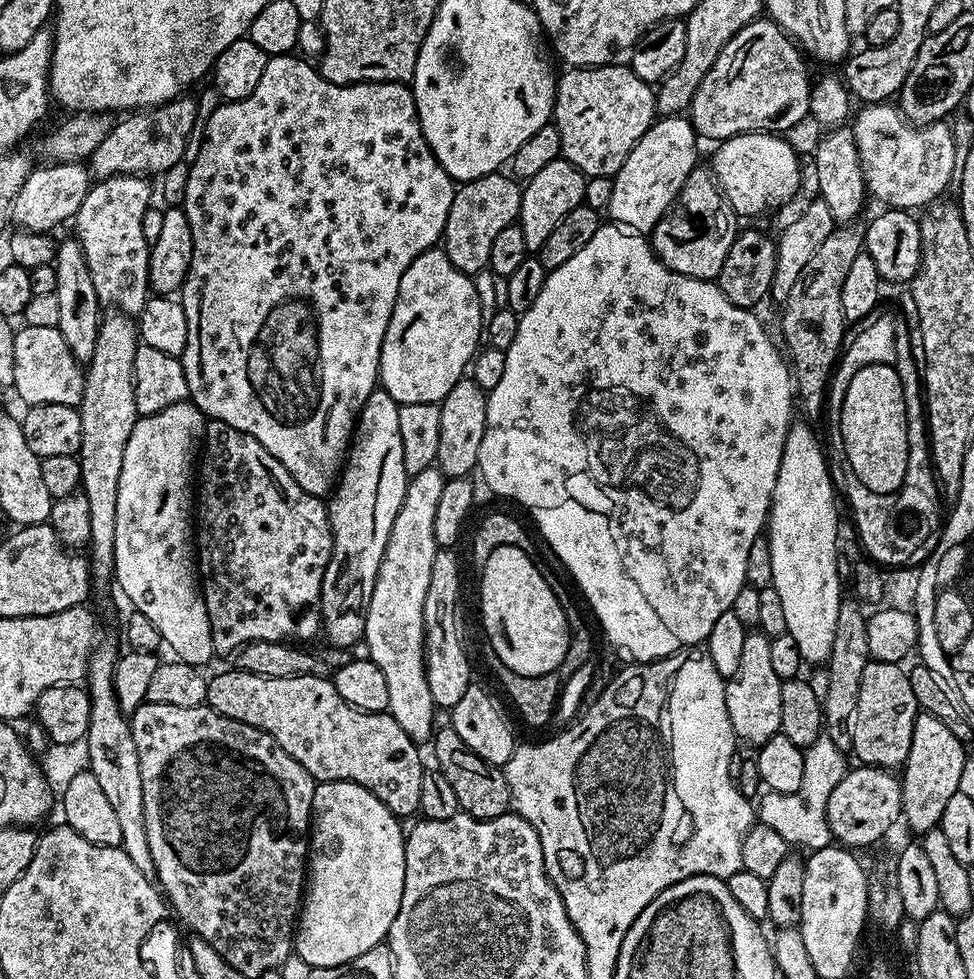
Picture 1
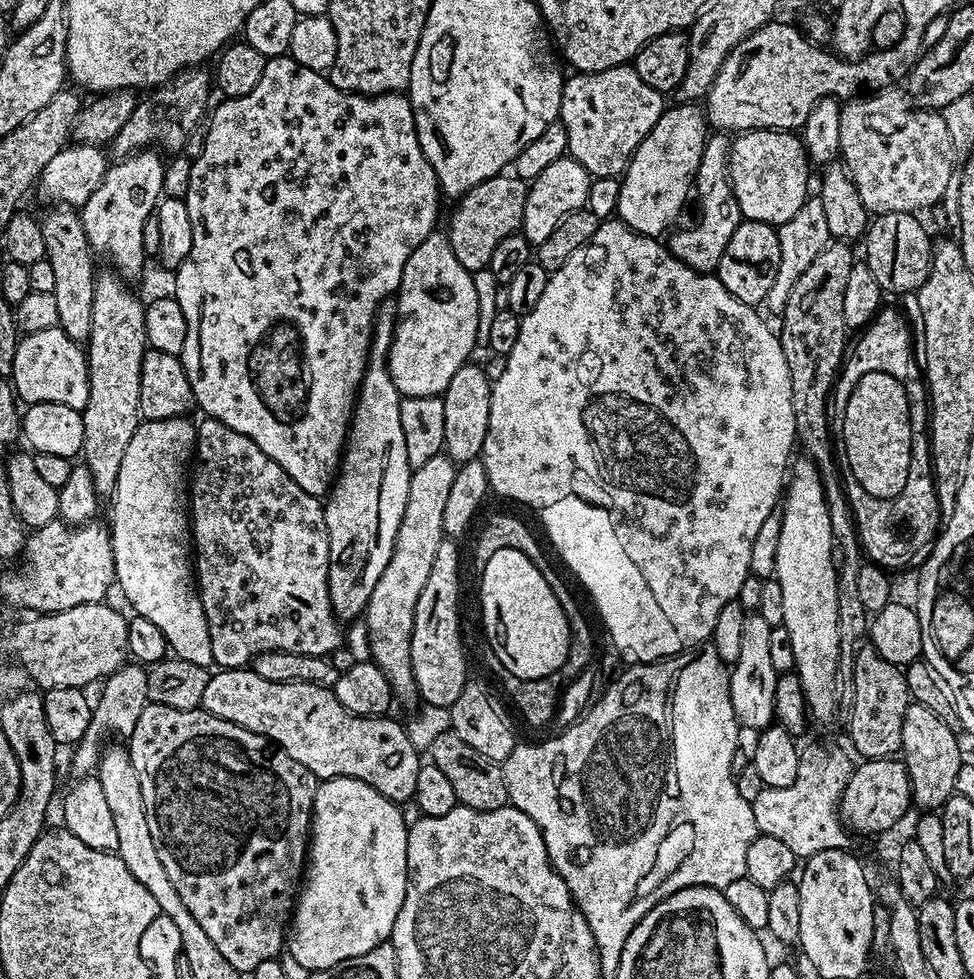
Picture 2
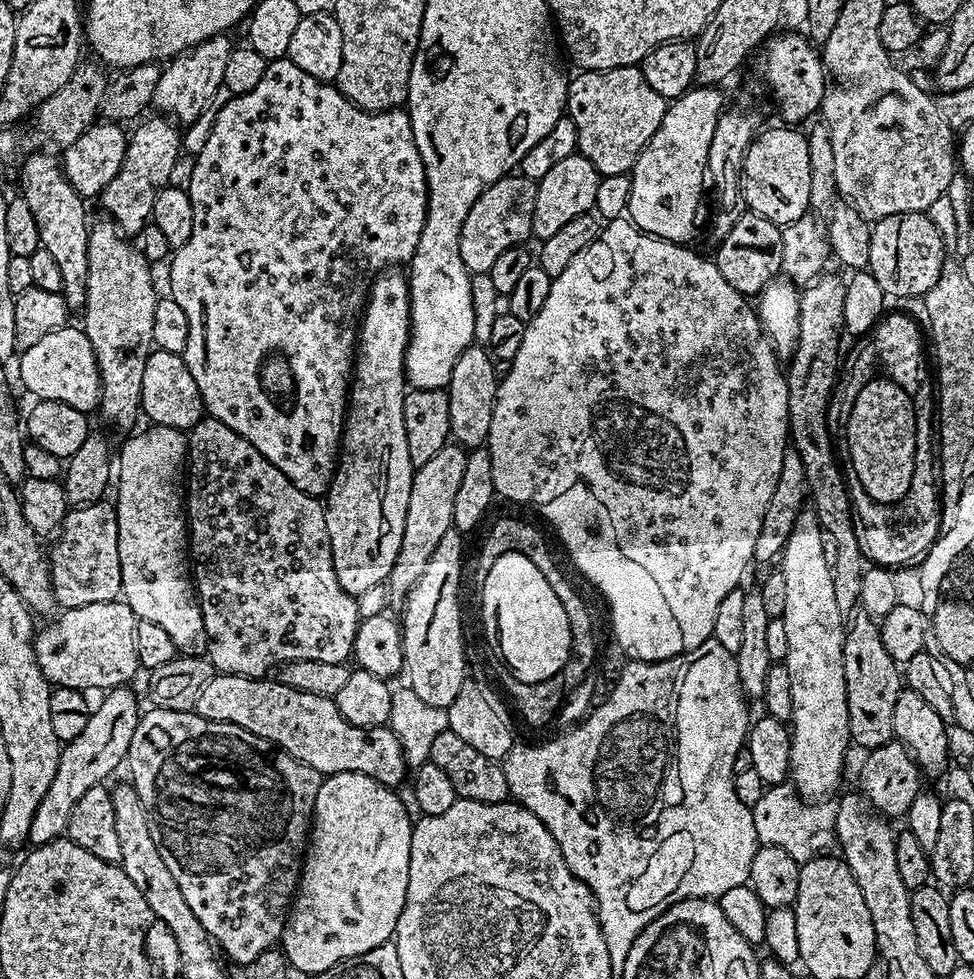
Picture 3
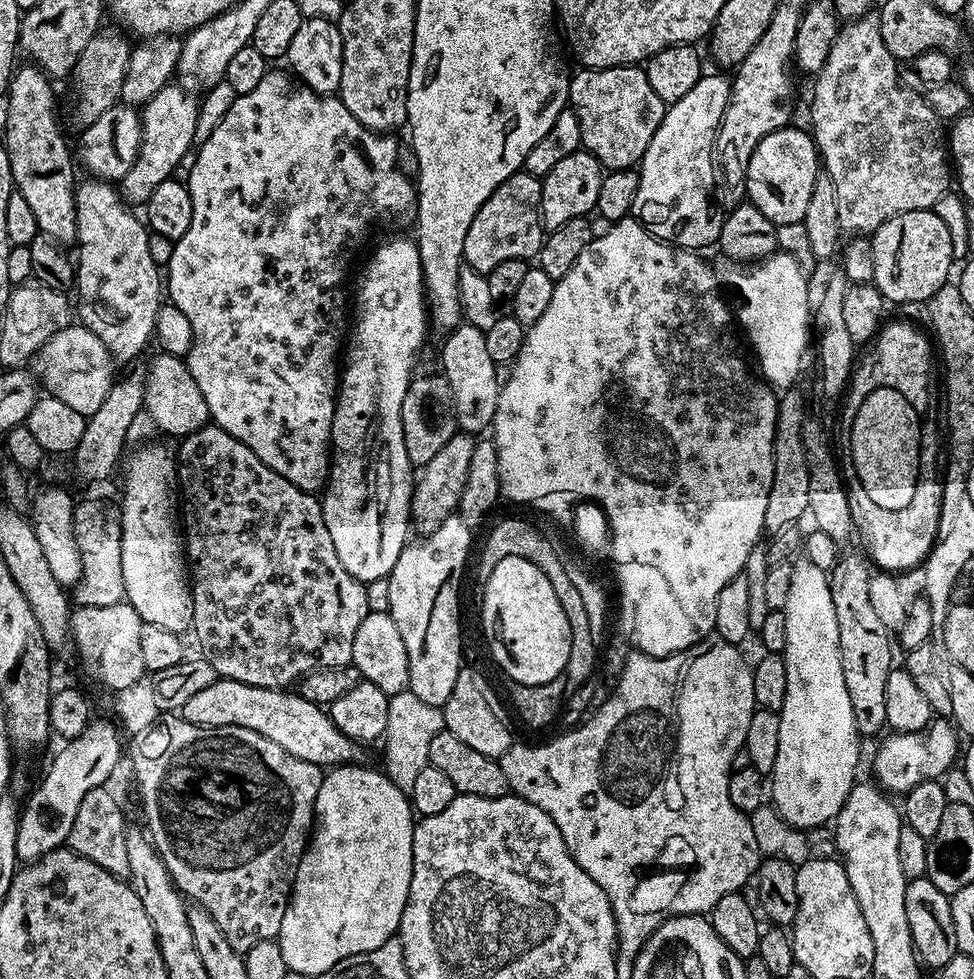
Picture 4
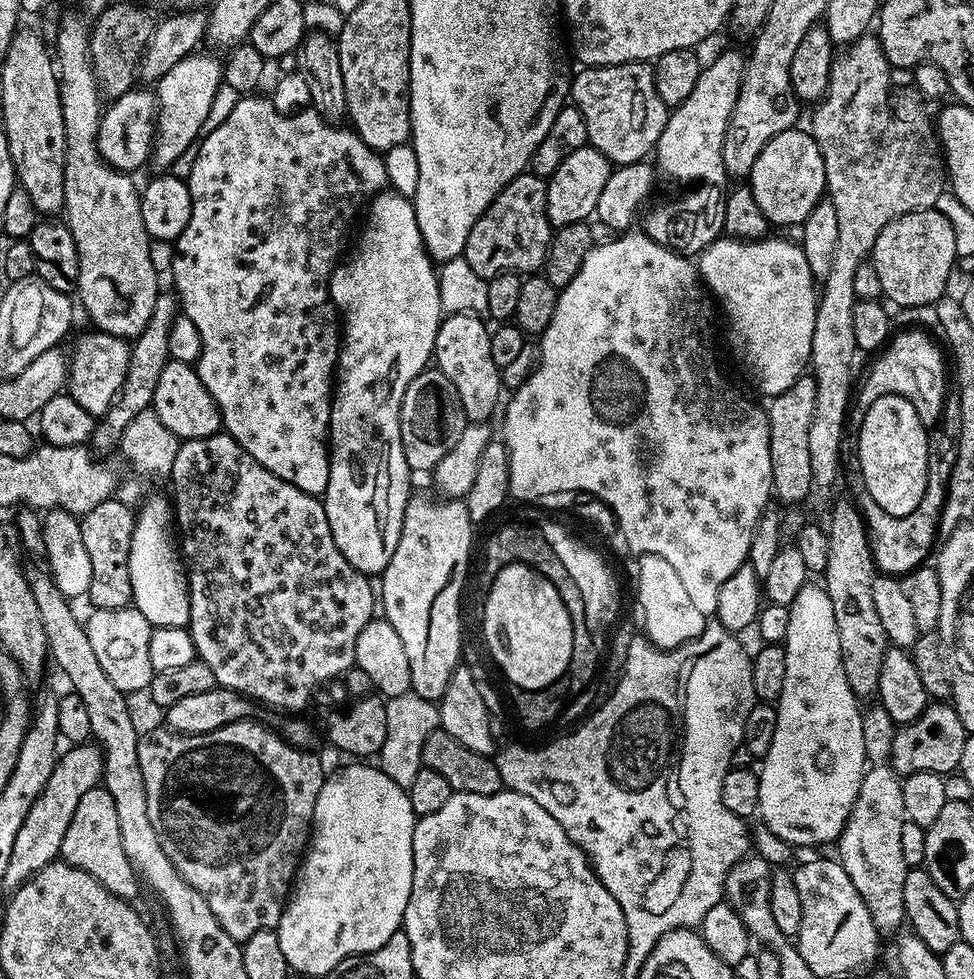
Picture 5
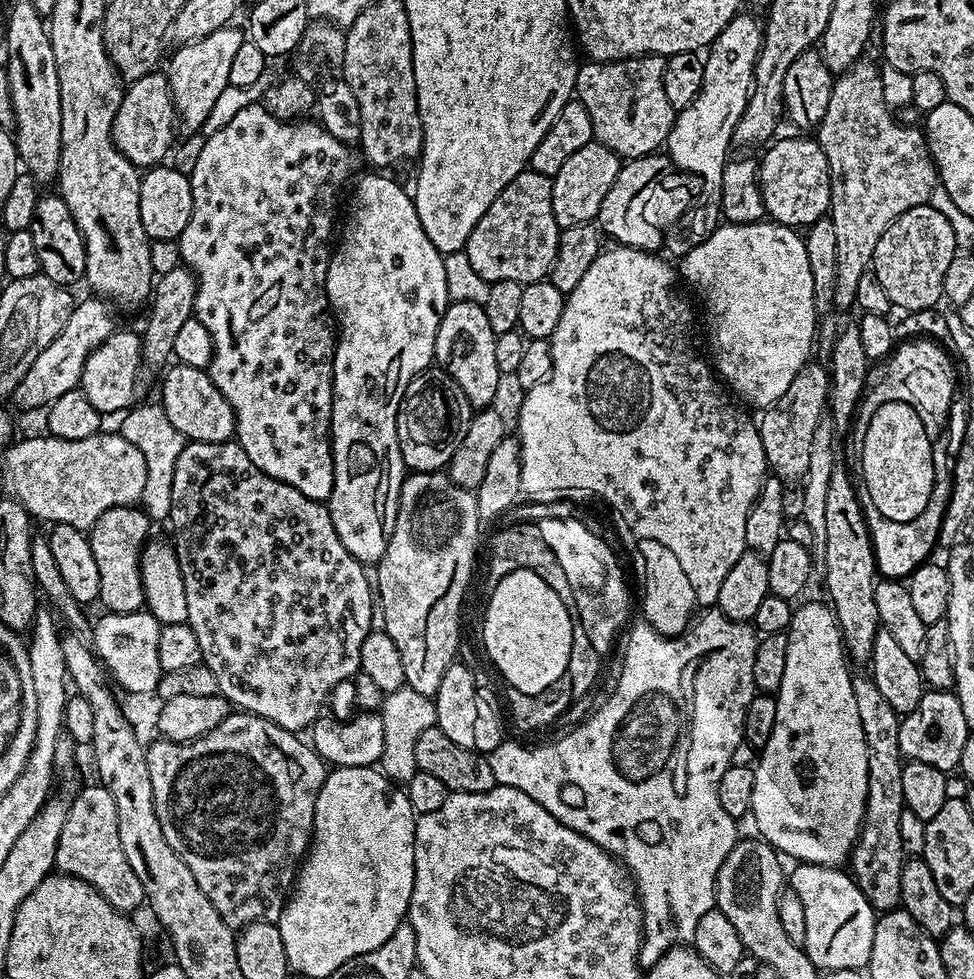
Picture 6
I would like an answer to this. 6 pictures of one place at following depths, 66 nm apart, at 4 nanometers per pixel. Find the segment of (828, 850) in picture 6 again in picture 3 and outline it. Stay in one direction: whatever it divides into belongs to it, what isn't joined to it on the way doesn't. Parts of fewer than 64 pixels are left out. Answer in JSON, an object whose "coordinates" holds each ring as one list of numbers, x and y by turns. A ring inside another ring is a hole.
{"coordinates":[[801,511,778,561,778,571,782,574,782,578,786,578,786,610,782,619,786,626,786,642,788,643,786,663,792,683,792,718,790,721,792,745,788,751,788,767,795,791,809,802,822,801,833,795,831,792,839,786,840,775,844,772,844,755,847,754,848,748,850,749,848,703,844,685,846,624,838,610,838,602,834,602,832,566,827,564,823,553,825,539,824,529,820,527,815,512]]}

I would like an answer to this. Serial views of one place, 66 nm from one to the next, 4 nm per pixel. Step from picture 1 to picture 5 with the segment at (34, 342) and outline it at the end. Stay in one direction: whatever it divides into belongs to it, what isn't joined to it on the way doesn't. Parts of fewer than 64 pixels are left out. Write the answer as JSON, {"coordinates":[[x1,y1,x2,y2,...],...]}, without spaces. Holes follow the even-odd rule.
{"coordinates":[[99,330,91,331,78,337,76,345,70,348,66,392,74,398,74,402,78,402,78,406,82,406,82,410,99,418,115,402,126,378,130,344,123,336,111,336]]}

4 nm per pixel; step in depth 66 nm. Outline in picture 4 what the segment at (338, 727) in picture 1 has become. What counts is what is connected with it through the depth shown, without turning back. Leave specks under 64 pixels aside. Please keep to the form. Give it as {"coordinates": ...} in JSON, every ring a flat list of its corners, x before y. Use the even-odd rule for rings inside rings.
{"coordinates":[[217,678,206,690,194,694,194,698,186,701,186,706,178,709,179,715,194,726,217,728,218,726,242,726,246,730,254,730,254,734,262,734,262,738,270,738,270,742,278,742,286,754,294,754,294,758,302,758,306,762,314,762,321,766,348,766,360,756,361,745,355,740,346,738,338,726,328,717,321,705,310,702,300,696,299,691,282,688,263,688,262,686,246,686,246,682,234,682]]}

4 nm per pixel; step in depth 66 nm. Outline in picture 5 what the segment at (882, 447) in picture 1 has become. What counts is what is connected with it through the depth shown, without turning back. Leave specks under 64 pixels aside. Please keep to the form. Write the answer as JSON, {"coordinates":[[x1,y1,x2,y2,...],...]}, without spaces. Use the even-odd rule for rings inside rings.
{"coordinates":[[880,396,872,401,866,410,866,418,862,418,862,426,858,434,858,462,862,476,868,476,868,488,872,488,872,496,888,508,888,512,908,512,908,508,916,508,916,500,920,500,920,492,924,492,924,468,928,465,928,437,930,432,920,432,926,421,920,417,918,410,906,398,901,396]]}

